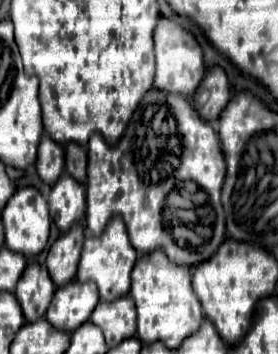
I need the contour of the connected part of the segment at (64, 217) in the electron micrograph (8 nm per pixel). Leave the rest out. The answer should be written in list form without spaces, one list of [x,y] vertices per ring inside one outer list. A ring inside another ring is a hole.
[[[59,176],[49,194],[49,212],[61,232],[85,216],[85,186],[81,186],[73,176]]]

